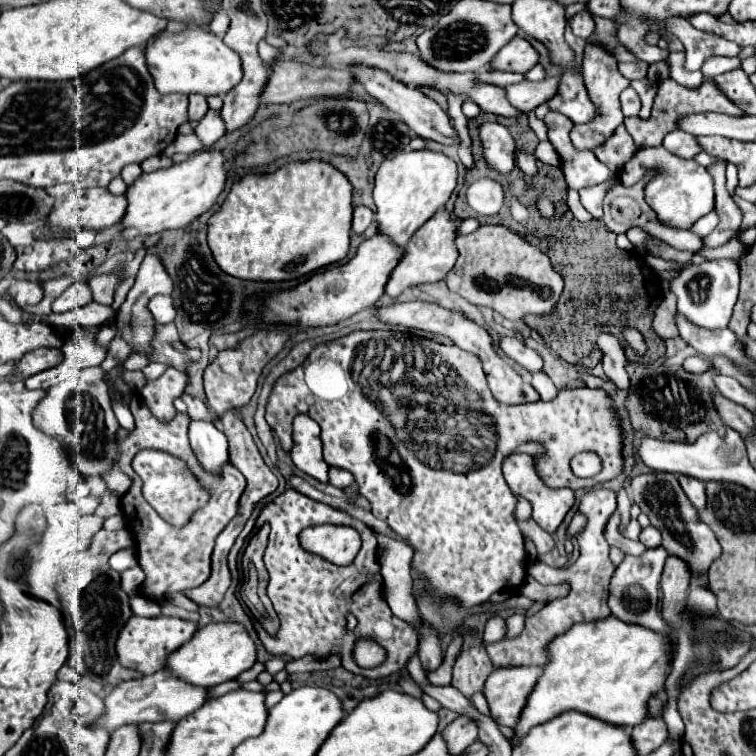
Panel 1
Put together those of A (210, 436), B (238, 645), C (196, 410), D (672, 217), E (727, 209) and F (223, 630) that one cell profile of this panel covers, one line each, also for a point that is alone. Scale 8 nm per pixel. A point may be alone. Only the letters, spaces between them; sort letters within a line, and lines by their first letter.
A
B F
C
D
E

